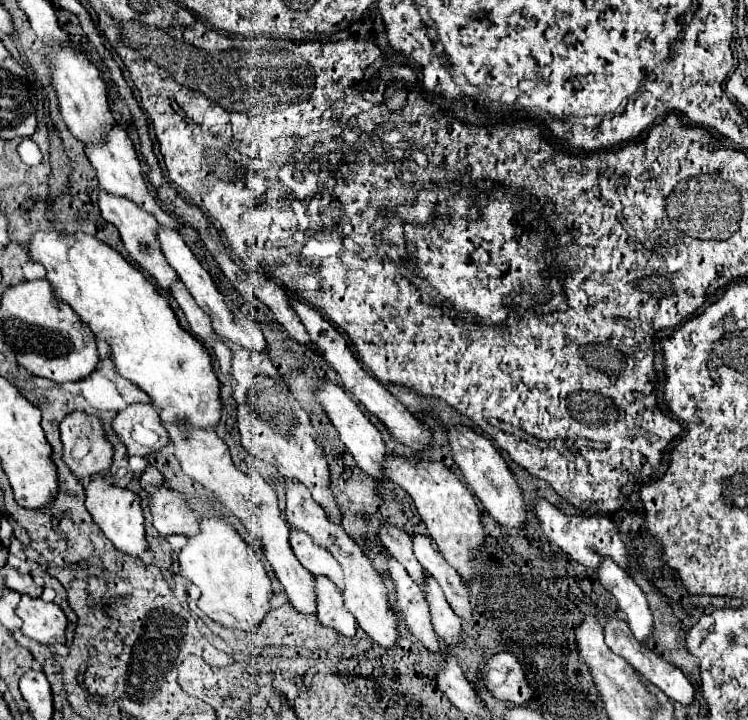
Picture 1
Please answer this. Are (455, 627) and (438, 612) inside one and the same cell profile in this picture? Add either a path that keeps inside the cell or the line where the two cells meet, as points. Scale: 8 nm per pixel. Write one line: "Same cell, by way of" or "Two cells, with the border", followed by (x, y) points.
Same cell, by way of (444, 622)

